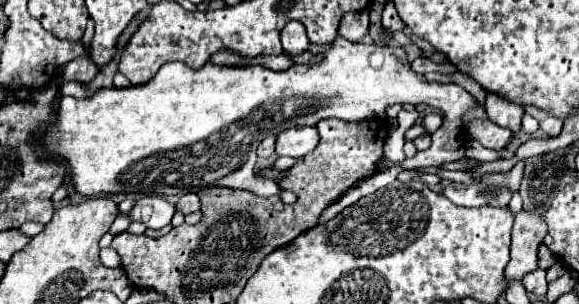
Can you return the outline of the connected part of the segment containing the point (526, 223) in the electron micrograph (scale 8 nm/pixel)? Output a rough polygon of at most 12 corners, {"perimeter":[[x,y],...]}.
{"perimeter":[[522,210],[512,228],[506,280],[538,268],[544,216]]}

